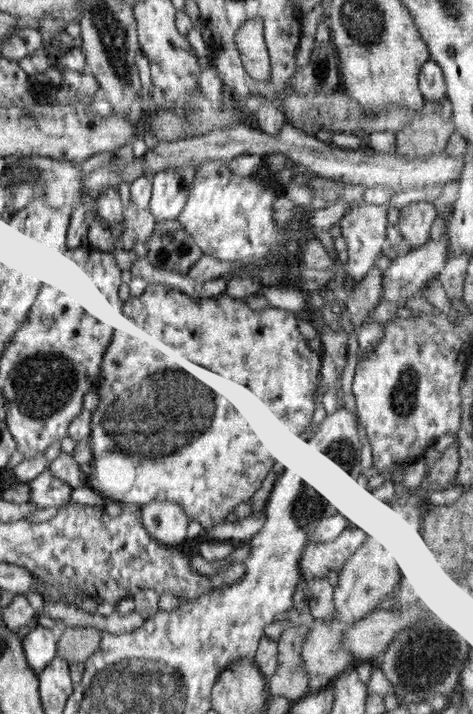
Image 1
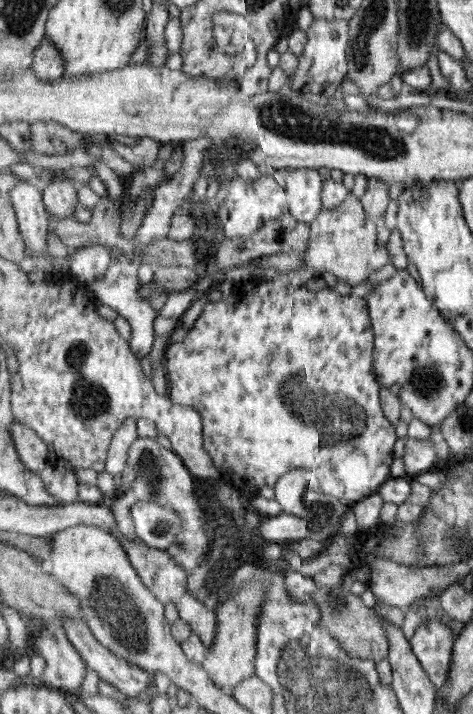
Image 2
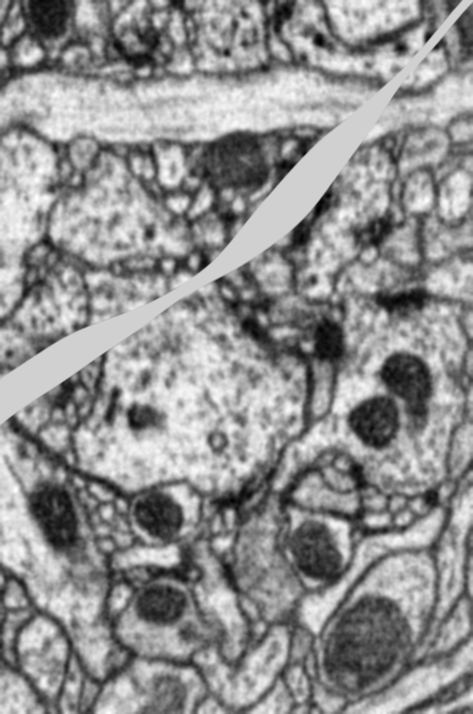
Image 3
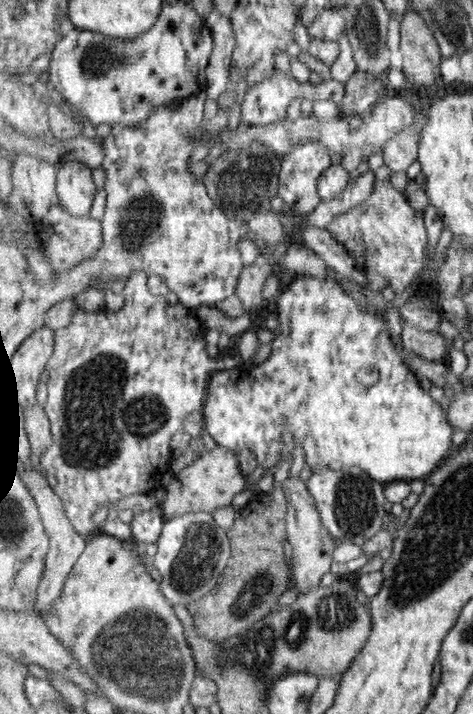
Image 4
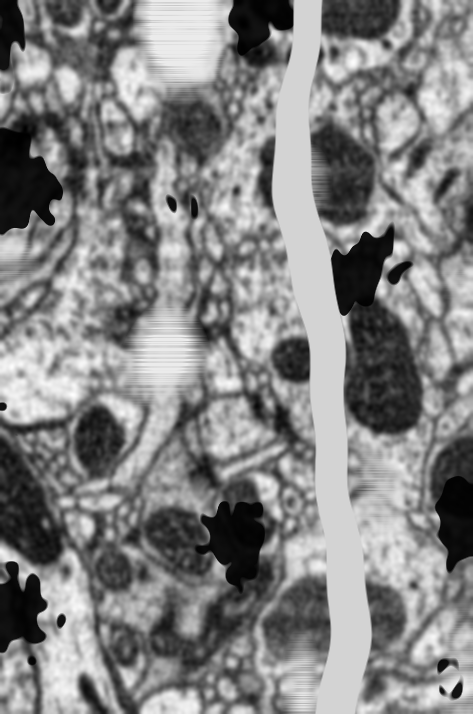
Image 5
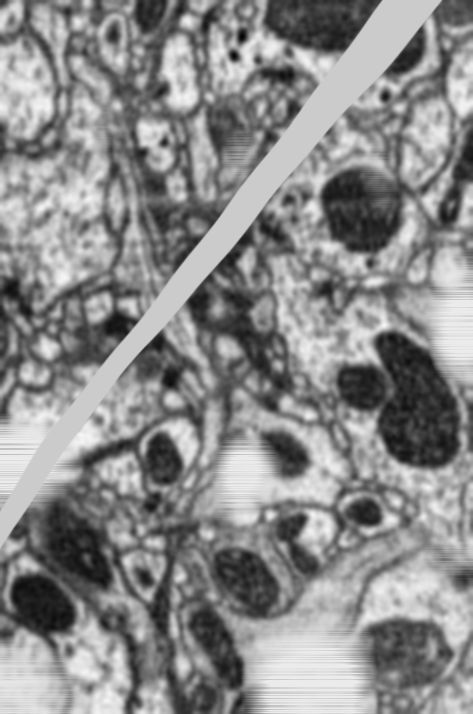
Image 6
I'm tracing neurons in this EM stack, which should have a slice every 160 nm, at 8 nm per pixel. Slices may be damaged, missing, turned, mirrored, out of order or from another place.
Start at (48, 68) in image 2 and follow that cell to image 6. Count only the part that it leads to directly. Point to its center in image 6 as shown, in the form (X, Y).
(321, 14)

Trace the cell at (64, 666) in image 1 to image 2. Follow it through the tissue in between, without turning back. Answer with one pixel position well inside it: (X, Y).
(415, 694)

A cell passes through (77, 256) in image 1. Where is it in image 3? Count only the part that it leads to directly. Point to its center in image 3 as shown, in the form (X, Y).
(58, 306)

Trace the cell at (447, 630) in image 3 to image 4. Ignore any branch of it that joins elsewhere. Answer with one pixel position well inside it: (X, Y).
(65, 545)

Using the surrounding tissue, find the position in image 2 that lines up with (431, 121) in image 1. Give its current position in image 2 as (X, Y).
(47, 119)

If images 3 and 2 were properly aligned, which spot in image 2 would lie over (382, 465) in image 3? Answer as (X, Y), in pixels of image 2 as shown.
(100, 442)

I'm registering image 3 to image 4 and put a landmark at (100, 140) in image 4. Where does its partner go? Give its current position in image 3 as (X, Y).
(396, 126)

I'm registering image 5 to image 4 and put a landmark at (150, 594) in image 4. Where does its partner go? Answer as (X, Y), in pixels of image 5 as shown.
(291, 547)

